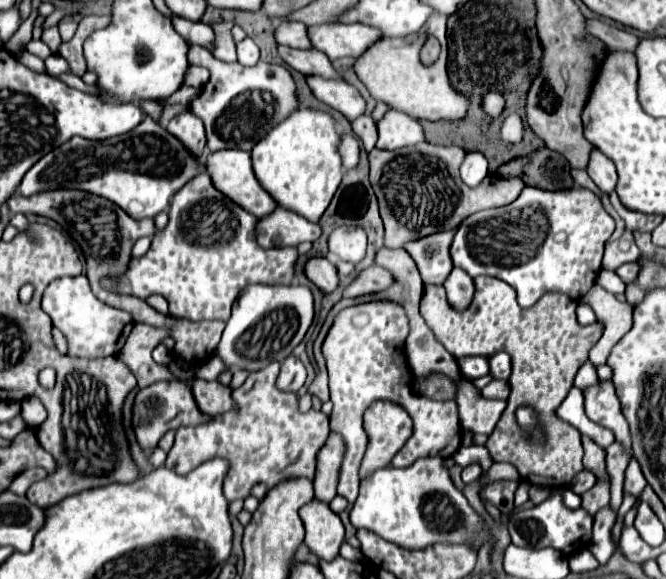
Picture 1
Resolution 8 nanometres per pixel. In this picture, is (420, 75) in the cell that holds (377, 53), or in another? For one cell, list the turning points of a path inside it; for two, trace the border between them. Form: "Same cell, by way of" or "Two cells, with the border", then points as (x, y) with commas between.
Same cell, by way of (399, 62)

